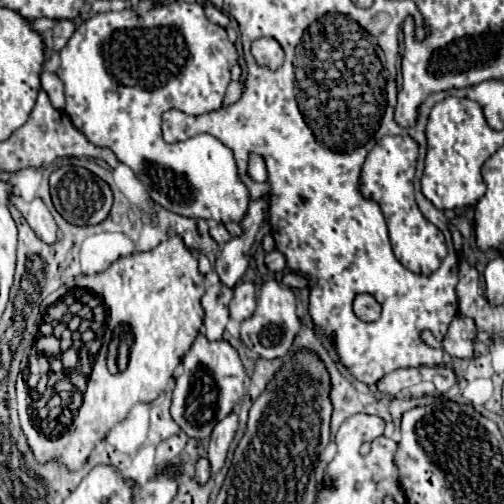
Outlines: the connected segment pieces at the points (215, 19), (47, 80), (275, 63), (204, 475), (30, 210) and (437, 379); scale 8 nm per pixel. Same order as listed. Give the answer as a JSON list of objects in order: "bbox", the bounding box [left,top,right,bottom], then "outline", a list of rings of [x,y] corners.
[{"bbox":[206,4,228,28],"outline":[[[212,4],[206,6],[206,18],[208,18],[212,24],[218,24],[218,26],[222,26],[222,28],[228,26],[228,16],[224,16],[224,14],[222,14],[218,8],[214,8]]]},{"bbox":[42,70,64,110],"outline":[[[44,70],[42,72],[42,90],[48,92],[50,102],[56,110],[64,110],[64,90],[62,90],[62,82],[54,72]]]},{"bbox":[252,38,284,68],"outline":[[[258,38],[252,44],[252,54],[260,66],[280,68],[284,62],[284,50],[274,38]]]},{"bbox":[196,458,210,484],"outline":[[[202,458],[200,462],[198,462],[198,466],[196,466],[196,482],[198,484],[206,484],[208,482],[208,478],[210,478],[210,464],[208,464],[208,460],[206,458]]]},{"bbox":[10,194,56,244],"outline":[[[10,194],[10,204],[14,204],[20,214],[26,218],[26,222],[32,226],[32,230],[46,242],[46,244],[54,244],[56,242],[56,222],[52,218],[52,214],[48,212],[46,204],[40,198],[34,198],[30,202],[22,200],[20,196]]]},{"bbox":[432,366,456,392],"outline":[[[436,366],[432,370],[434,370],[432,382],[436,386],[436,392],[444,392],[444,390],[456,386],[456,374],[454,374],[454,370],[450,370],[446,366]]]}]

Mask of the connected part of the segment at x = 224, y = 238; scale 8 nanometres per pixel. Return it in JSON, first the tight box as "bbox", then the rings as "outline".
{"bbox":[210,224,230,246],"outline":[[[212,224],[212,226],[210,226],[210,236],[212,236],[220,246],[230,240],[230,234],[228,234],[228,230],[226,230],[222,224]]]}

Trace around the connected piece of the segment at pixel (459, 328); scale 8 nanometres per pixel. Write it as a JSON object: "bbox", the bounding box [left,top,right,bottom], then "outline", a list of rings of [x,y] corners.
{"bbox":[440,316,476,358],"outline":[[[456,316],[448,328],[448,336],[440,342],[440,346],[456,358],[470,358],[474,354],[474,334],[476,326],[466,316]]]}

